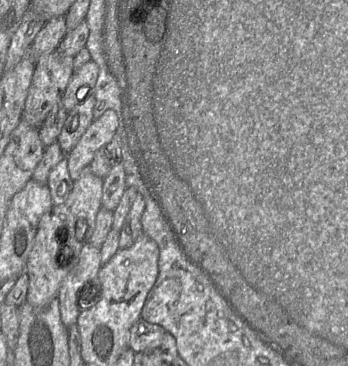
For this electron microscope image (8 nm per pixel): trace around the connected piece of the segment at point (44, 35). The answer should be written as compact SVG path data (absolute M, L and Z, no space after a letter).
M66 16L50 19L37 34L30 47L29 56L37 62L42 57L57 51L67 33Z

